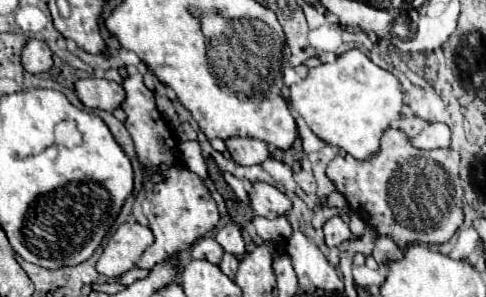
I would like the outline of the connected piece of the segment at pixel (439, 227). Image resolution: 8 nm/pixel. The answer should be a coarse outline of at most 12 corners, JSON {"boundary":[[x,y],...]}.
{"boundary":[[389,127],[381,151],[341,151],[327,177],[401,249],[463,223],[459,153]]}

